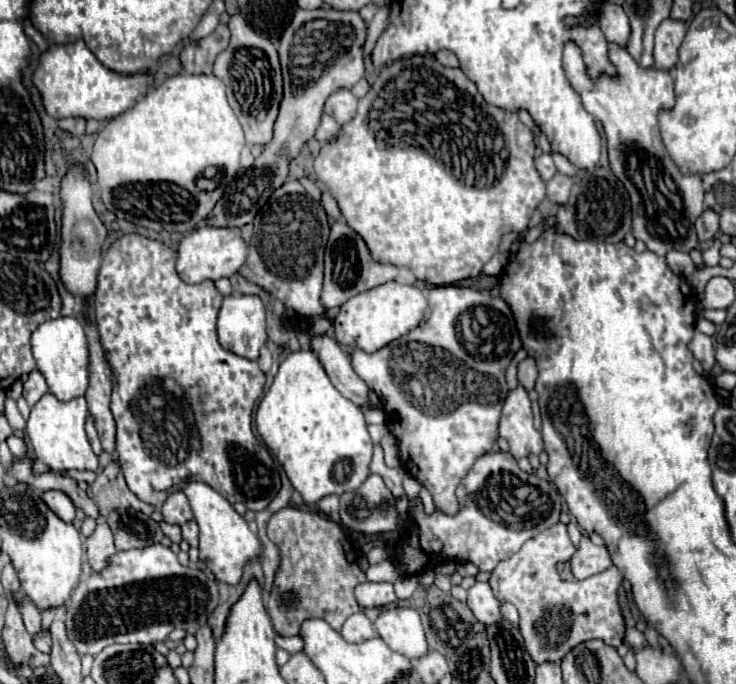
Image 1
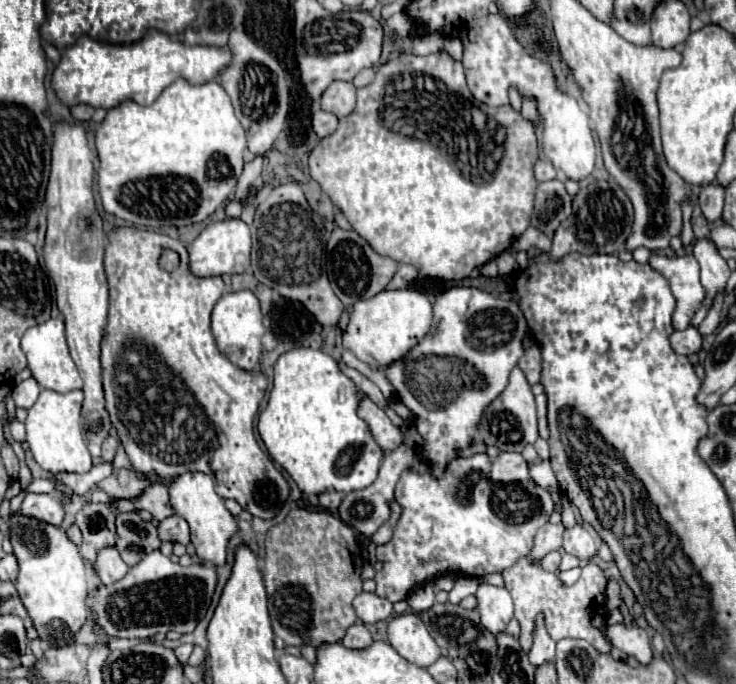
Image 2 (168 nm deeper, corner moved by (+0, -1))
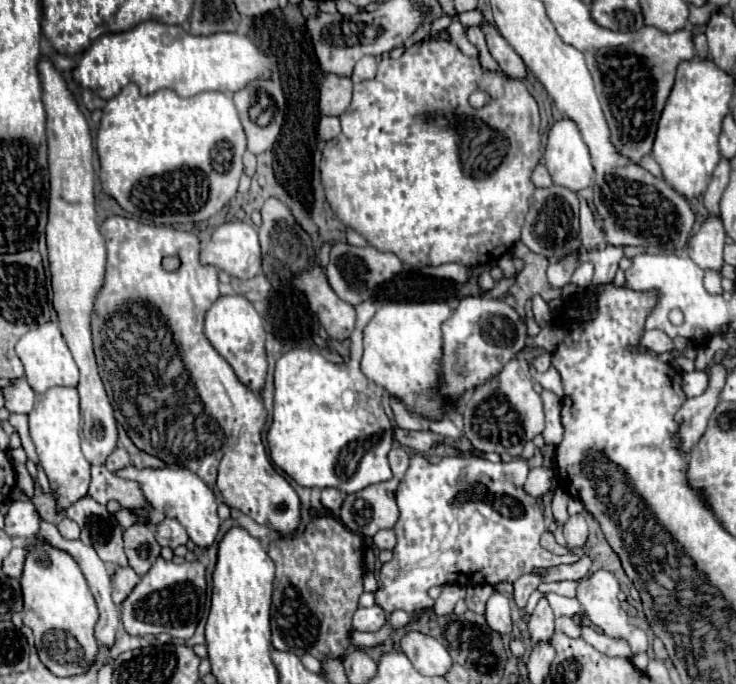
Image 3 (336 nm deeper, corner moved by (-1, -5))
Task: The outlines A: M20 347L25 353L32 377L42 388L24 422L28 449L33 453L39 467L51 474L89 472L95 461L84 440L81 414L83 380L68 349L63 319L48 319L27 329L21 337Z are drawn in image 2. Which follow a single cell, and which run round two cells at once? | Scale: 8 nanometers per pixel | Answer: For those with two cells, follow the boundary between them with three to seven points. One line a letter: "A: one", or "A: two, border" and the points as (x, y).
A: two, border (42, 389), (50, 388), (58, 392), (66, 392), (73, 389), (81, 390)

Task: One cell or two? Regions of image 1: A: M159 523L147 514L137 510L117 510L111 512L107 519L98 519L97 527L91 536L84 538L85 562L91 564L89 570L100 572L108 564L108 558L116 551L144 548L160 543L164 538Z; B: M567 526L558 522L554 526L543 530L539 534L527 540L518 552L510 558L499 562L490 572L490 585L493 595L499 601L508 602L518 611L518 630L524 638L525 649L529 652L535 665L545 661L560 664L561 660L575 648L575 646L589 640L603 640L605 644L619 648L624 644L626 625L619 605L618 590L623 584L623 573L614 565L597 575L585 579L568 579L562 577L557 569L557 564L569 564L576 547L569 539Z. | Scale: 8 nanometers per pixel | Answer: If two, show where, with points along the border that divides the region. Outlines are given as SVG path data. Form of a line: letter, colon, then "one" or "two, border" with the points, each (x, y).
A: two, border (106, 519), (106, 524), (112, 533), (113, 544), (116, 550)
B: one

